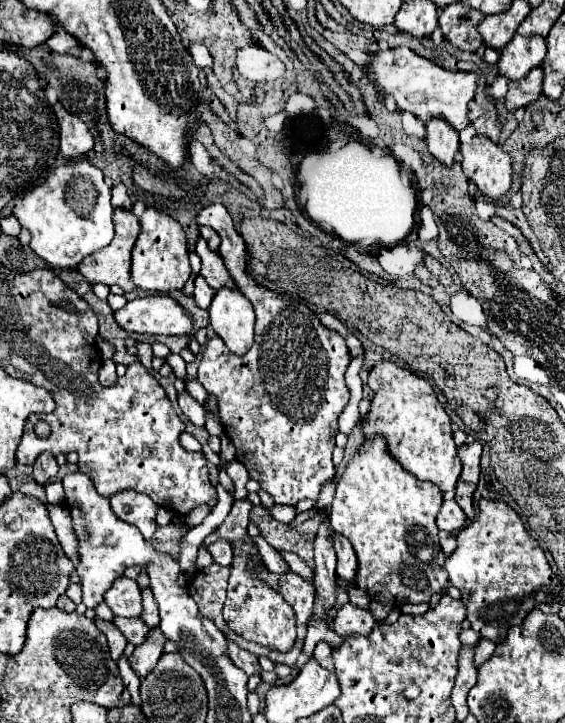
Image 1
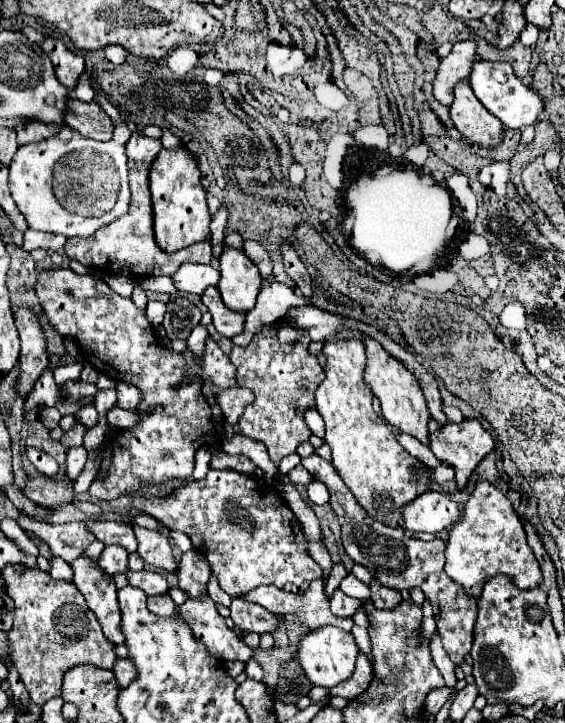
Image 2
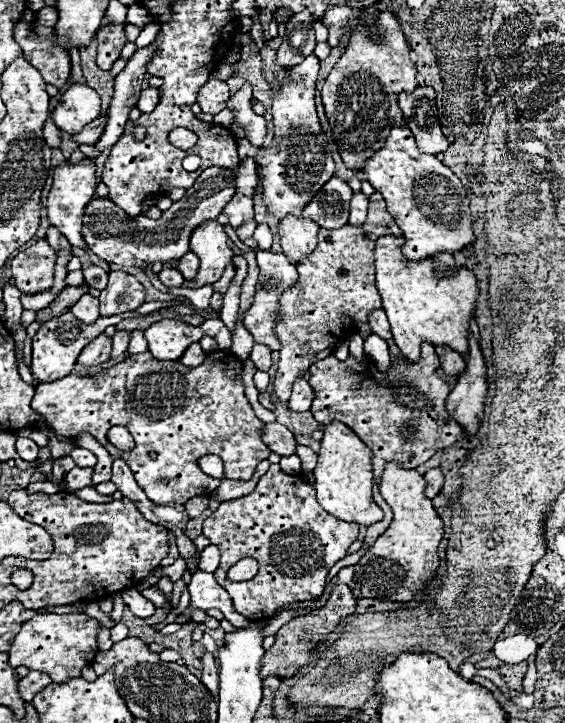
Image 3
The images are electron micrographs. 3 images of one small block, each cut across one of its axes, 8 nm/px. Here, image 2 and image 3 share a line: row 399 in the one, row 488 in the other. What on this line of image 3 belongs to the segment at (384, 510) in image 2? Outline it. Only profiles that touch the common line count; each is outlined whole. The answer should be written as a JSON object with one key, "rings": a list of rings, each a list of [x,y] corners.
{"rings":[[[334,420],[320,430],[324,432],[324,436],[320,440],[318,466],[314,468],[314,488],[318,492],[318,504],[328,514],[344,522],[356,522],[360,526],[380,522],[384,514],[372,498],[372,452],[342,422]]]}

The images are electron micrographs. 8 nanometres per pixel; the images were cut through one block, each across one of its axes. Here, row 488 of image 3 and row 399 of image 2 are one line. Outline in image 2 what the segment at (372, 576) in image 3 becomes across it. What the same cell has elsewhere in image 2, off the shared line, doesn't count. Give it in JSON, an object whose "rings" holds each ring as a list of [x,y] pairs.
{"rings":[[[364,336],[362,340],[366,346],[366,358],[368,358],[364,380],[372,388],[374,396],[380,400],[383,418],[388,423],[400,428],[402,432],[412,434],[422,444],[428,444],[430,442],[430,438],[428,438],[430,412],[423,392],[418,388],[418,382],[414,380],[414,376],[410,376],[406,366],[400,364],[398,360],[394,360],[394,356],[390,356],[374,338]]]}

